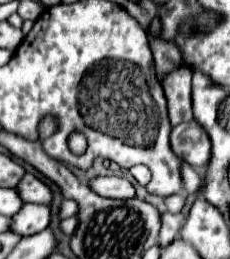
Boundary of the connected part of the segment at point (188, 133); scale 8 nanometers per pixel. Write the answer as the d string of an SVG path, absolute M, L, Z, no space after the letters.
M196 121L172 127L170 147L182 161L196 169L204 169L210 159L210 139Z

